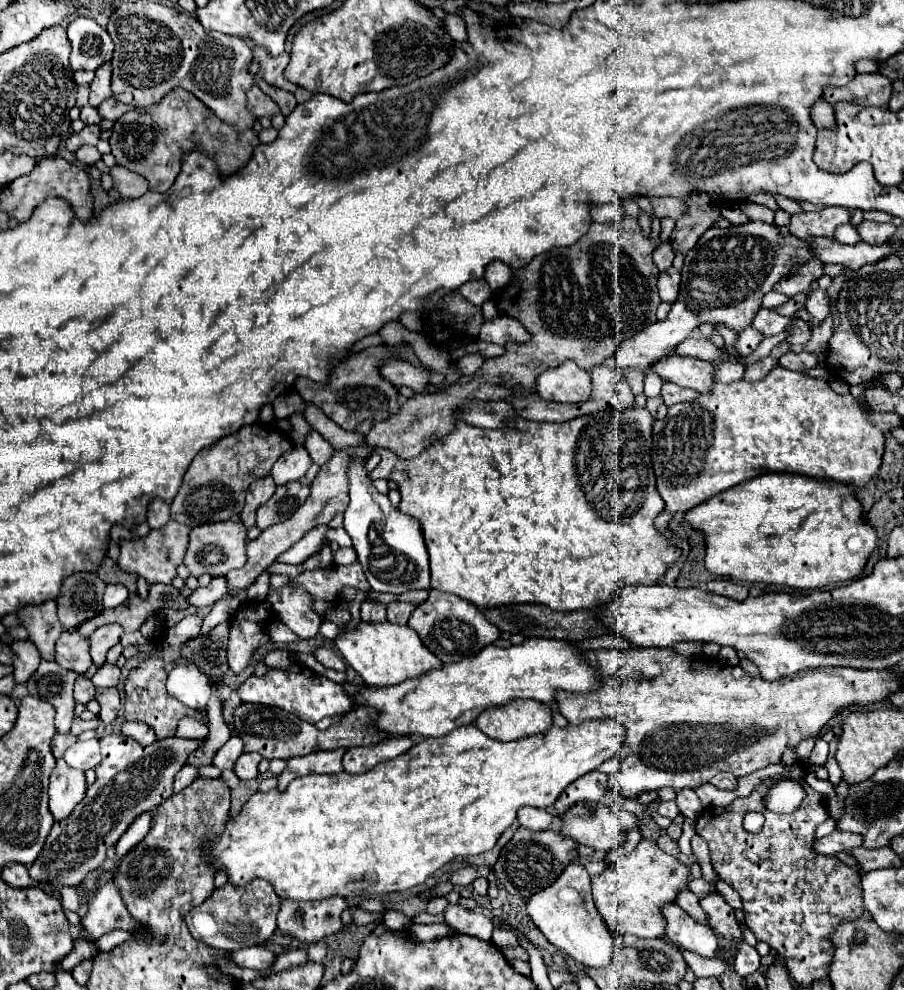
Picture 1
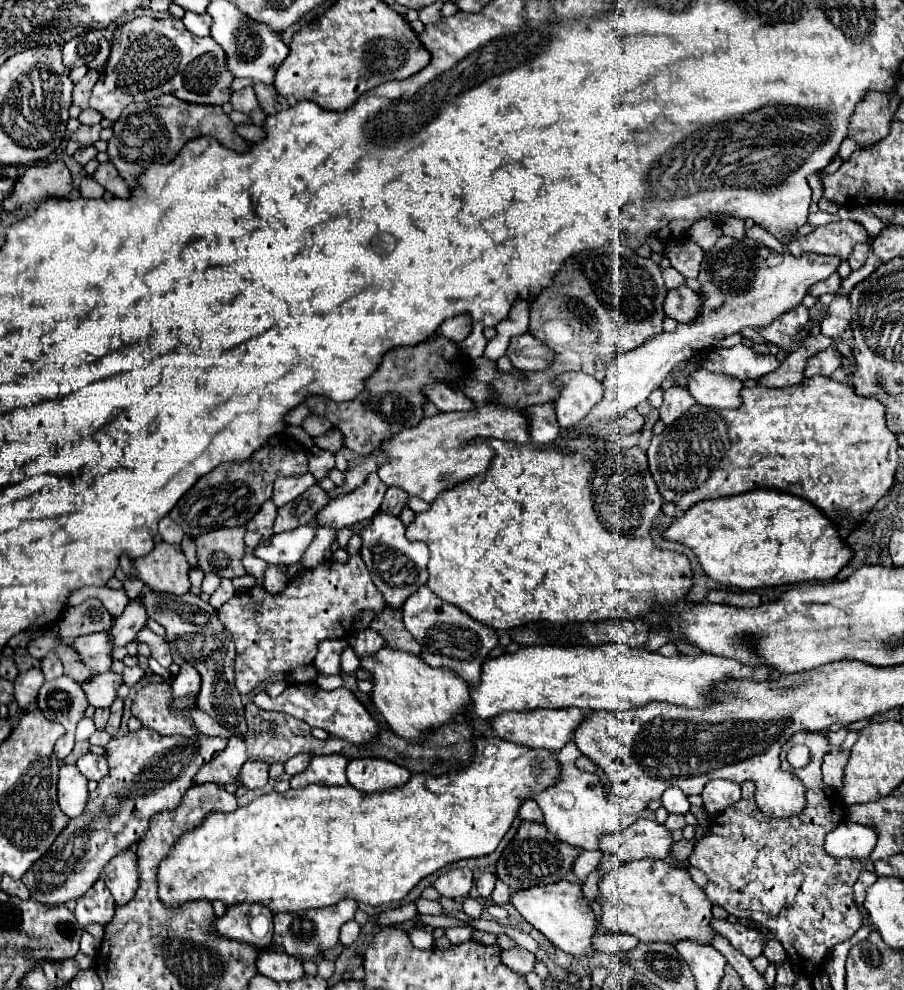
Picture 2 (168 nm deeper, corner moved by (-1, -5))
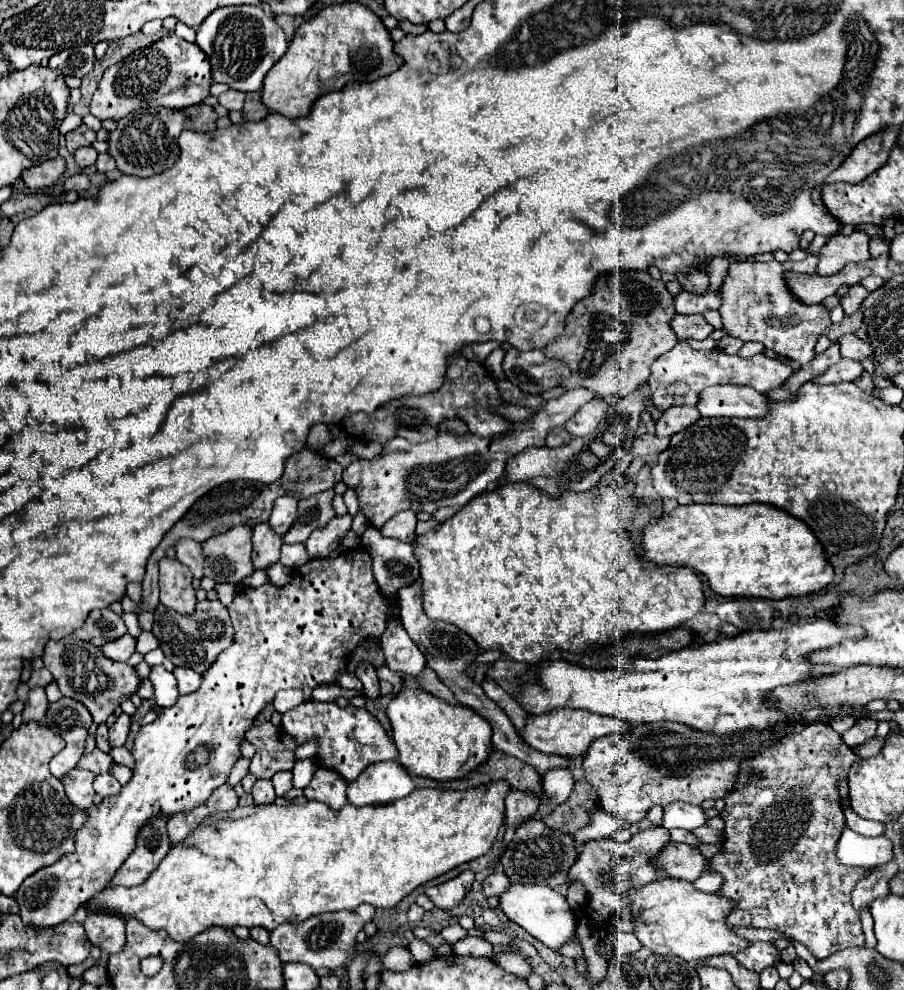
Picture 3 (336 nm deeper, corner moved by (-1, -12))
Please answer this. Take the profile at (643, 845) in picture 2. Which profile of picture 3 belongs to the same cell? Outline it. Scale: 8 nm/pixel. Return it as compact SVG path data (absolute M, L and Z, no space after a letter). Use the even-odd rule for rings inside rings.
M667 842L667 846L663 846L655 858L651 858L651 864L661 872L665 870L665 876L669 878L695 882L705 872L707 860L689 844Z

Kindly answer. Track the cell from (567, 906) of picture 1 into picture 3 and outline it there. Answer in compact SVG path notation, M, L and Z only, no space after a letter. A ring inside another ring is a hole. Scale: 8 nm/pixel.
M515 884L509 886L501 898L501 910L505 912L505 916L509 920L513 920L515 924L519 924L521 928L525 928L533 938L537 938L539 942L543 942L545 946L559 950L561 946L565 946L569 940L573 940L573 932L575 932L575 914L567 902L567 898L559 892L555 892L553 888L547 886L523 886L523 884Z

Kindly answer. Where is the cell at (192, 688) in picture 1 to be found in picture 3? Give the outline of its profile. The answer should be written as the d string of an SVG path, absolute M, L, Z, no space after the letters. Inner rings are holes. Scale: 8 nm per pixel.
M175 668L173 670L177 682L179 682L179 694L191 694L199 688L201 676L189 668Z

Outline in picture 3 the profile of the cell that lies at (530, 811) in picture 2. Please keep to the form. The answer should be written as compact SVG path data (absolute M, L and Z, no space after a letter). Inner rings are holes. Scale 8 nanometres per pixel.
M551 770L543 776L543 794L545 800L539 804L537 812L533 814L533 818L543 820L545 816L549 816L561 802L565 802L573 790L573 776L569 770Z

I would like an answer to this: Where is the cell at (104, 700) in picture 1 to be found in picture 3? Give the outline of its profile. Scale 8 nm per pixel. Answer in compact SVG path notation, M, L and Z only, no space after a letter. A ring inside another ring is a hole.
M127 714L117 716L117 720L109 728L109 744L111 746L123 746L125 744L127 734L129 734L129 724L131 724L131 720Z

